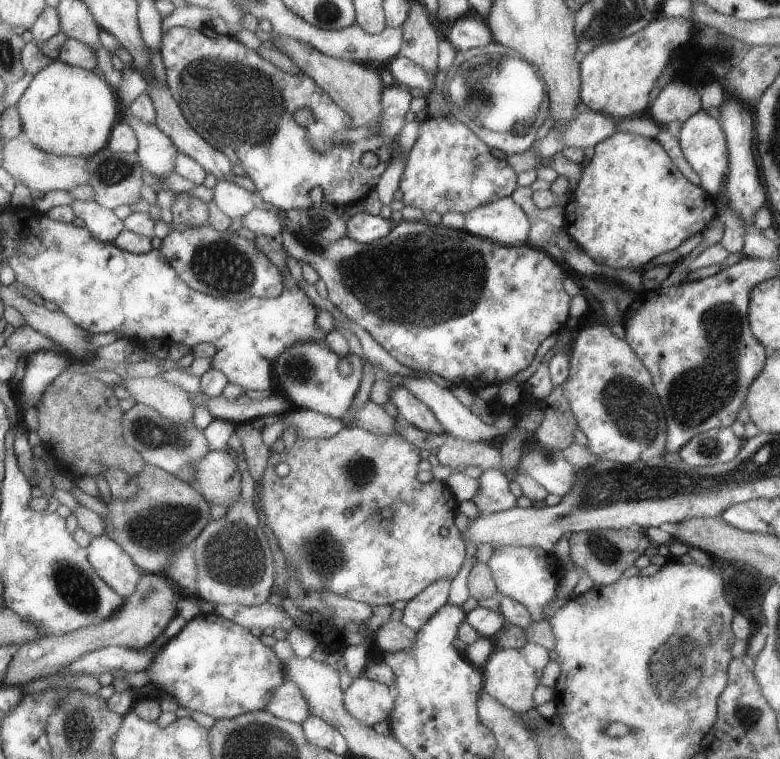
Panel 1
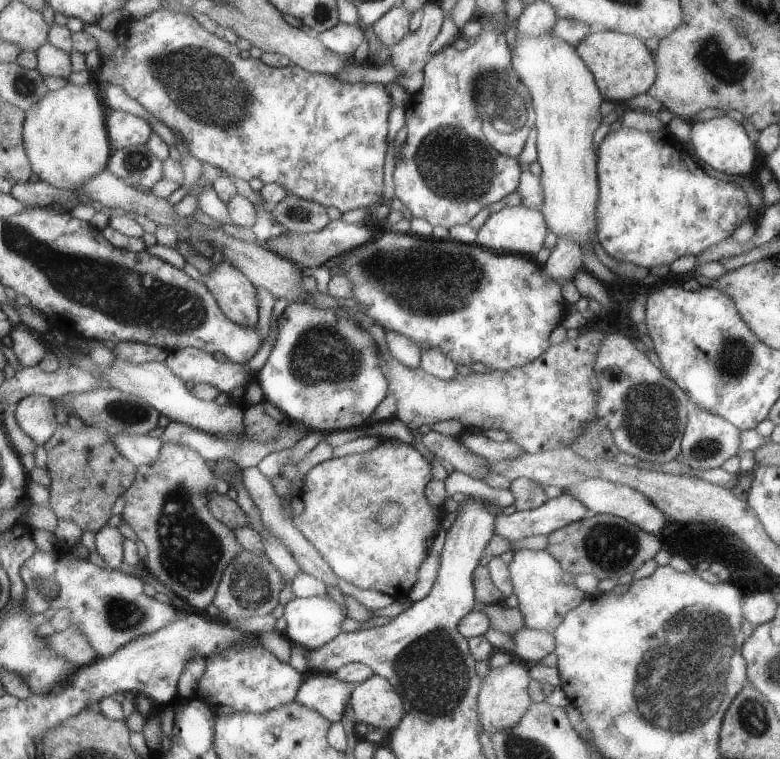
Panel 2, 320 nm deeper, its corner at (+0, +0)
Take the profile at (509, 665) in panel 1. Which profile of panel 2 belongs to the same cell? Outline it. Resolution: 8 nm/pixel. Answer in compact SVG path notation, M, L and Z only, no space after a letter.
M514 658L506 667L489 668L481 679L477 693L478 719L480 728L488 735L517 724L532 703L527 692L530 681L527 671L528 665Z

